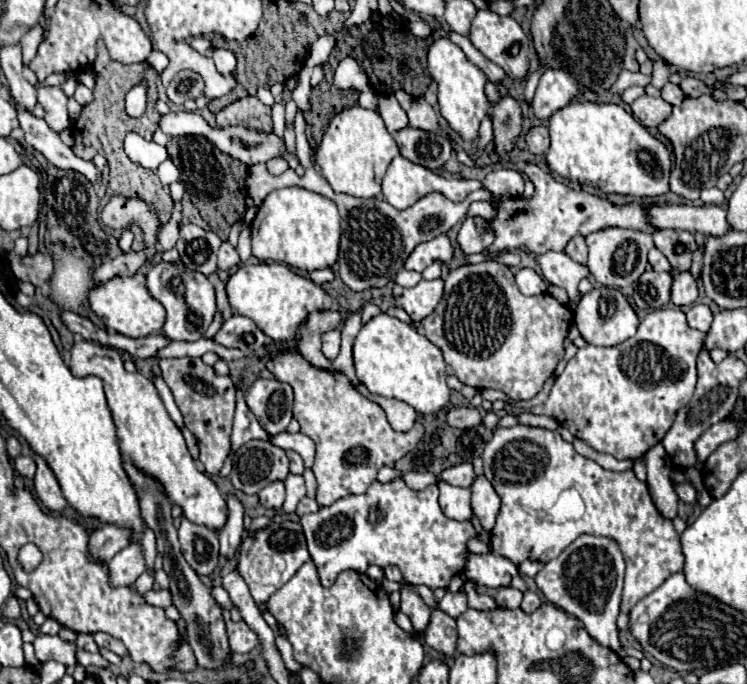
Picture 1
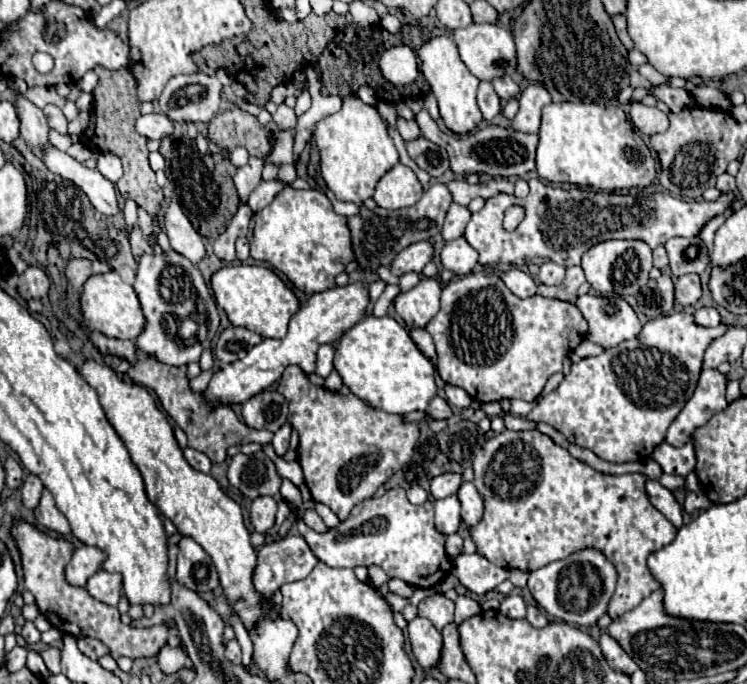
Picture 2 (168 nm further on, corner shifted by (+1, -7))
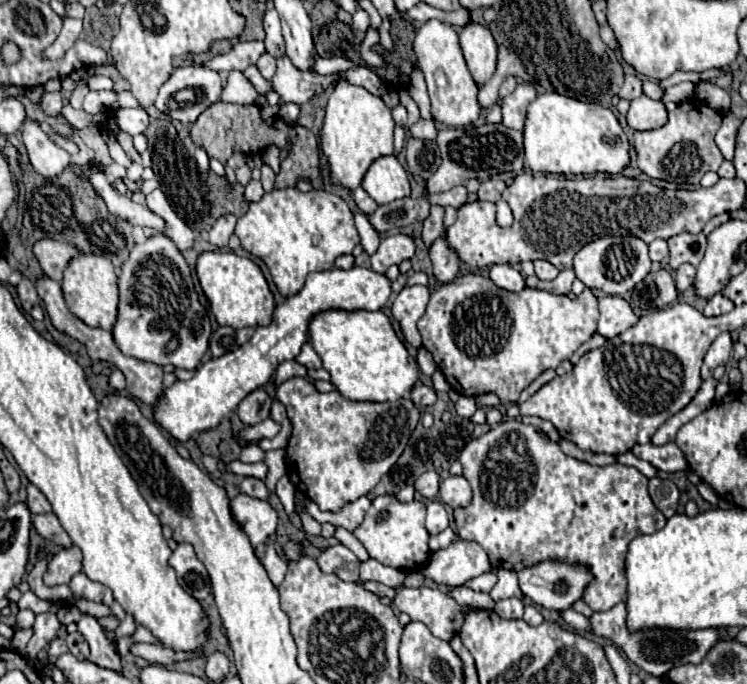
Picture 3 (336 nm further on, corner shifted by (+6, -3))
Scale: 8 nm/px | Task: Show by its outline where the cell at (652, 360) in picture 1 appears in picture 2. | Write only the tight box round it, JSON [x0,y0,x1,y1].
[527,313,729,461]

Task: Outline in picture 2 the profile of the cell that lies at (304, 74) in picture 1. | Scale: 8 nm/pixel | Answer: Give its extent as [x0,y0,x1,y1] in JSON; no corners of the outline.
[313,95,399,203]

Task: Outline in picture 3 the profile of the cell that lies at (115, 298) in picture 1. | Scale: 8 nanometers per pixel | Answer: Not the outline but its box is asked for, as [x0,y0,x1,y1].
[62,253,118,331]

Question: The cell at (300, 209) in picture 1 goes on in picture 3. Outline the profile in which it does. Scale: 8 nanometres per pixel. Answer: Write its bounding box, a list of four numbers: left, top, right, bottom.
[236,187,360,295]

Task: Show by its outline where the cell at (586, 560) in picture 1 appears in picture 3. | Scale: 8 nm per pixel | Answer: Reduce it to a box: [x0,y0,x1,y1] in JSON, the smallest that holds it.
[518,559,594,611]

